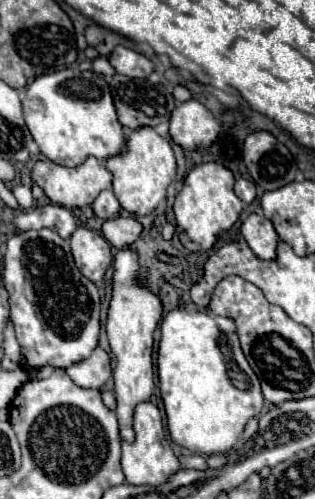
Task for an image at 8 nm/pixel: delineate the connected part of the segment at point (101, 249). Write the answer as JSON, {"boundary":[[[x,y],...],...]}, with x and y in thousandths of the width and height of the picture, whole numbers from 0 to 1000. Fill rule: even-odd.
{"boundary":[[[248,455],[222,475],[222,491],[229,515],[254,543],[298,567],[324,563],[337,539],[356,527],[349,487],[324,475],[324,467],[279,455]]]}

